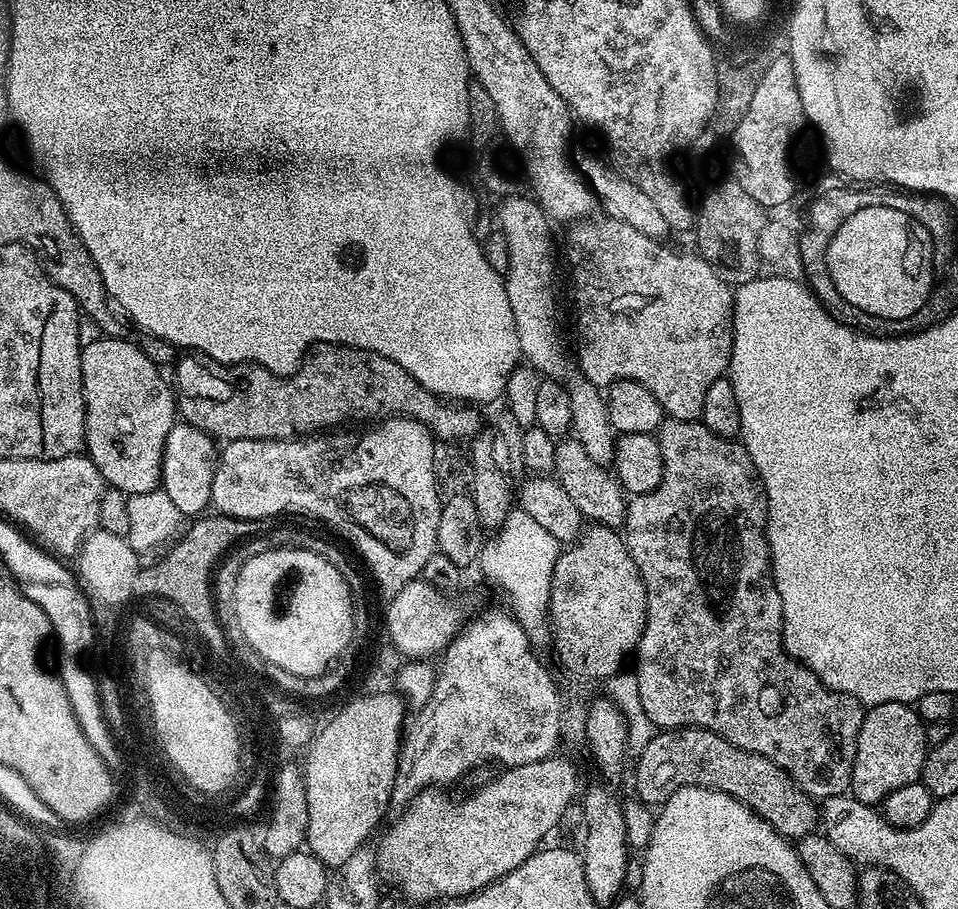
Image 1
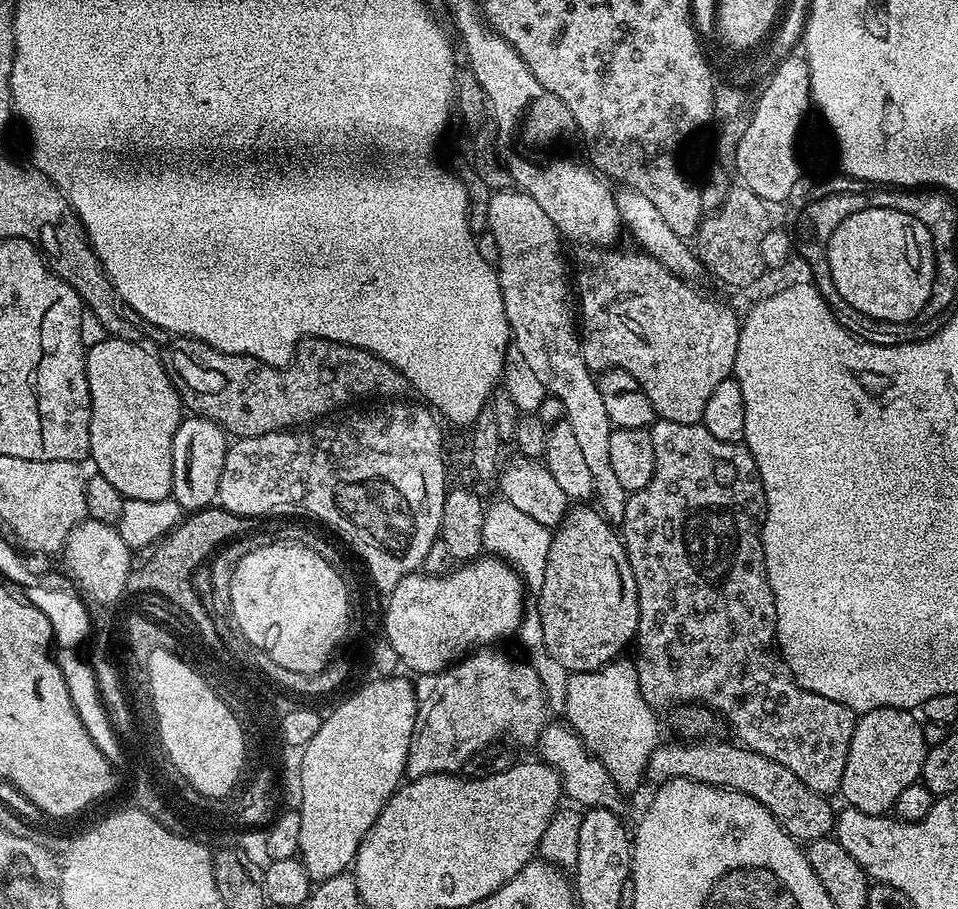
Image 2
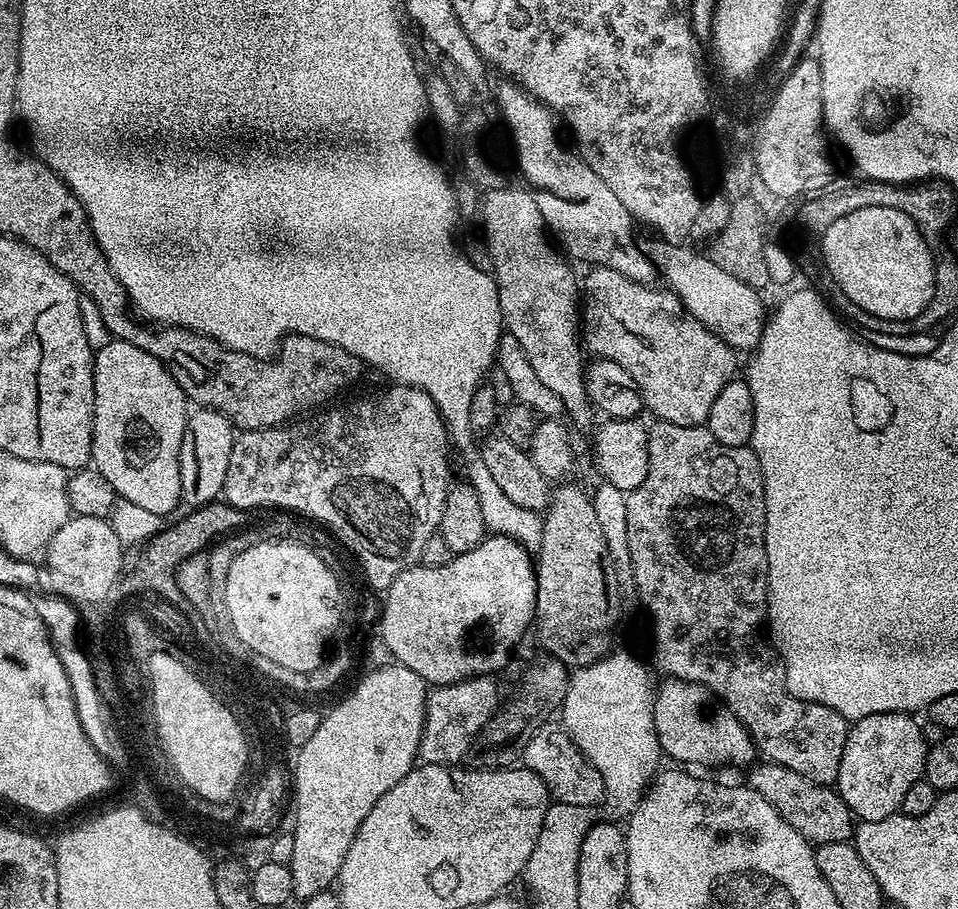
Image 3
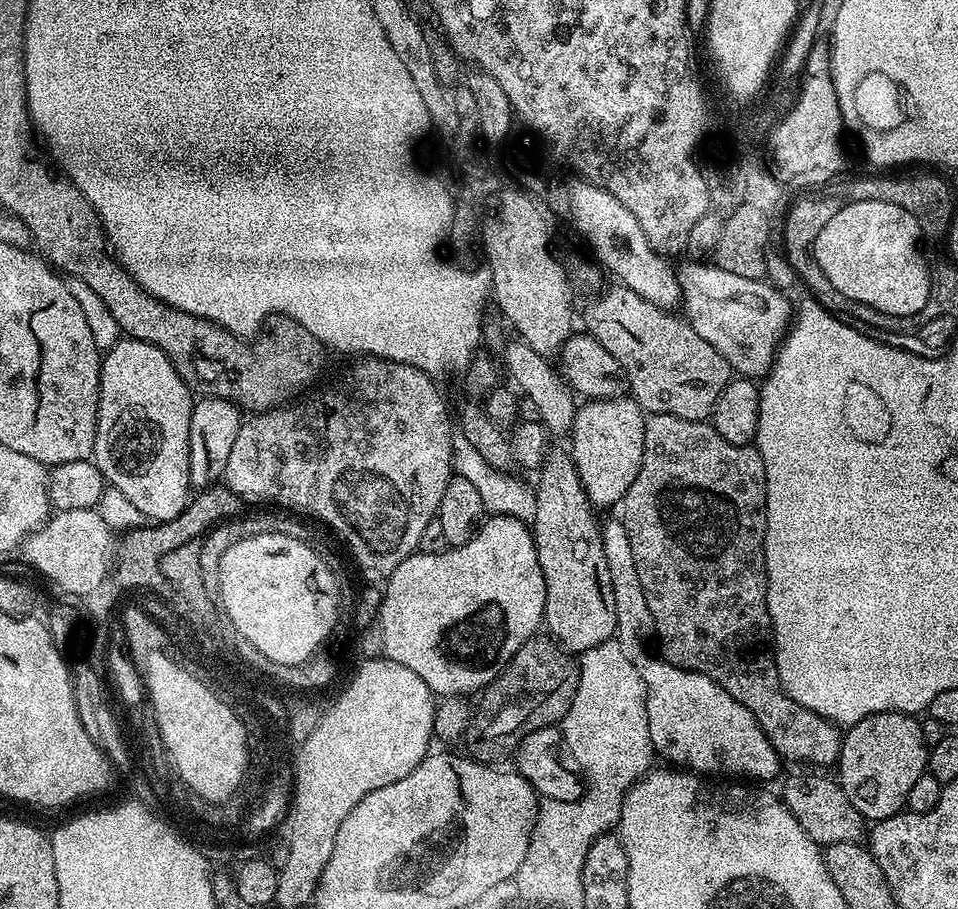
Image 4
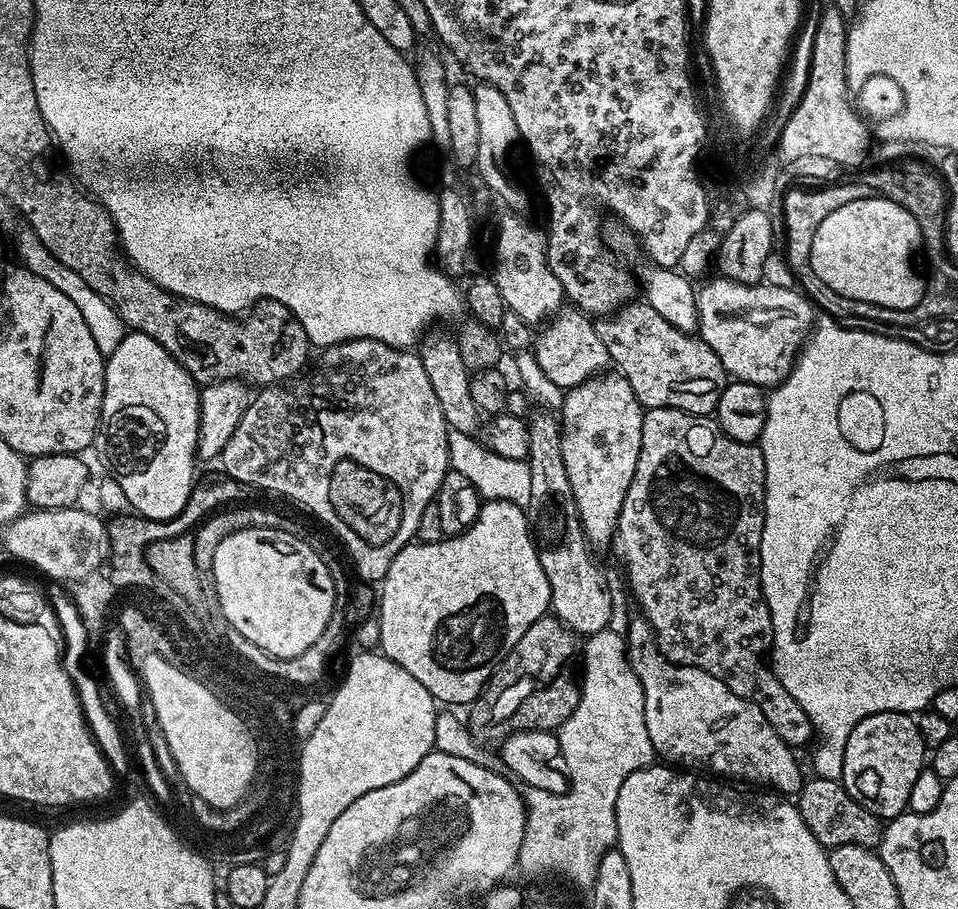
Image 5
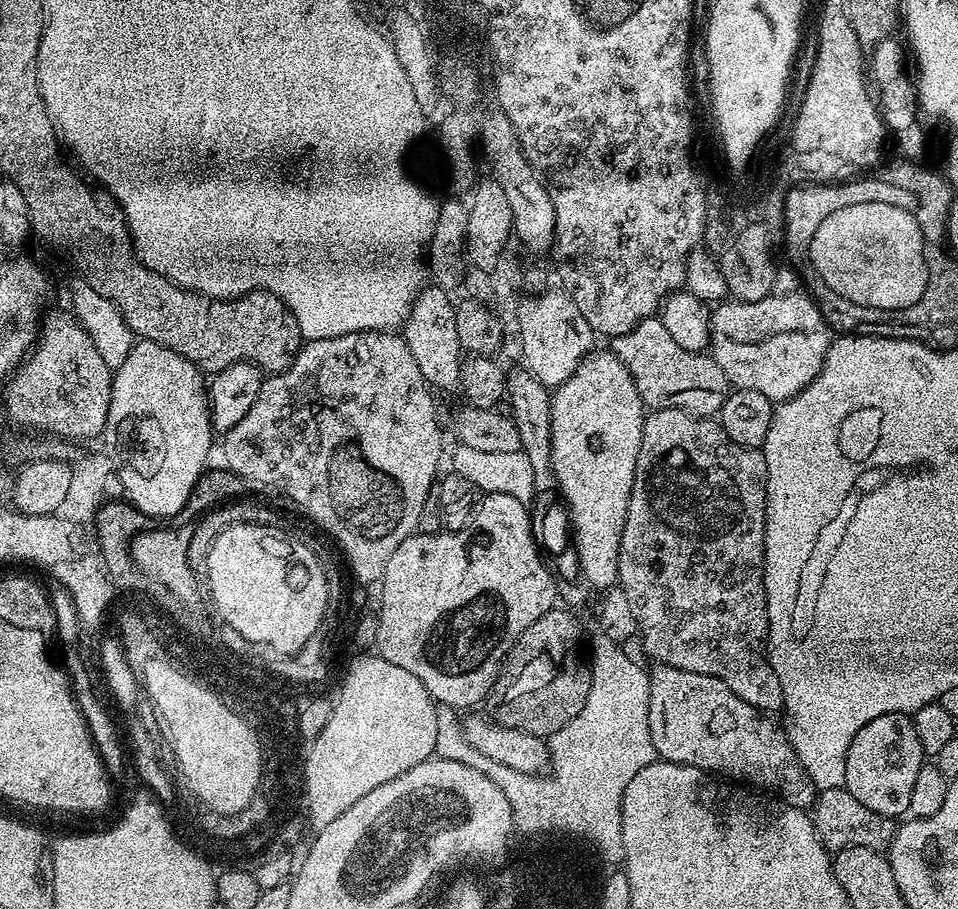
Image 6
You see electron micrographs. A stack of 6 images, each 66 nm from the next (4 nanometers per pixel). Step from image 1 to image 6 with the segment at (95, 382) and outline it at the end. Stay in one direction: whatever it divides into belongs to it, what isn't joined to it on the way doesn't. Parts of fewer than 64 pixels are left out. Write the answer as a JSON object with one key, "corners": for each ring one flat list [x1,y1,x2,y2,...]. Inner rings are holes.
{"corners":[[142,339,133,343,126,362,122,362,122,366,115,368,112,373,110,410,106,414,102,437,102,443,108,452,104,452,121,479,124,496,136,511,144,513,148,518,179,517,182,506,186,506,198,478,209,463,208,451,212,448,214,433,212,413,208,410,208,390,203,378,205,379,201,369,182,358,182,354,158,342]]}

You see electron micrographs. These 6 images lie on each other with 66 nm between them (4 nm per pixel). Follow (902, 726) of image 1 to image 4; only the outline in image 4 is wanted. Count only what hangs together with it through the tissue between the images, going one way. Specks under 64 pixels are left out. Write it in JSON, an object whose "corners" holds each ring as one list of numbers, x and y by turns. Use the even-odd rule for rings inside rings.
{"corners":[[875,712,851,725,843,733,838,761,838,783,850,802,854,802,856,809,863,814,865,821,885,820,905,811,914,782,926,775,930,745,925,742,920,726,921,721,907,712]]}

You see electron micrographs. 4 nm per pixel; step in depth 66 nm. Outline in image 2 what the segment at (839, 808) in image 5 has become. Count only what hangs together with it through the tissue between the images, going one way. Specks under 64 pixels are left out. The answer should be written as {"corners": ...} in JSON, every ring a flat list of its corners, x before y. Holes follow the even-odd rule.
{"corners":[[700,738,695,742,676,742,680,744,660,743,654,750,654,754,650,754,650,762,648,763,646,773,647,779,649,781,652,779,654,782,653,785,656,786,664,784,667,780,673,780,674,778,690,778,703,784,713,784,719,788,732,788,735,792,741,792,750,798,754,798,758,802,762,802,762,806,766,806,766,810,770,810,770,814,774,814,776,821,778,821,797,842,822,840,833,831,837,813,834,811,834,808,832,812,832,804,828,801,831,799,829,799,825,793,810,790,810,786,806,786,806,782,802,782,798,778,798,774,794,774,794,770,786,770,786,766,782,766,762,754,751,752,750,749,741,746,739,743,731,742,732,744,726,744,722,740,704,739,705,738]]}

